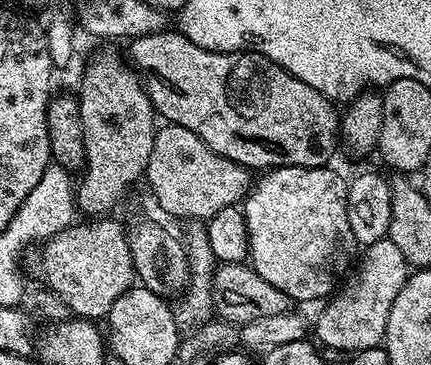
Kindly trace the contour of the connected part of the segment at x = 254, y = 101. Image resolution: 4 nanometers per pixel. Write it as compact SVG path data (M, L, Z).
M163 30L152 35L140 36L131 44L134 45L130 48L131 58L129 57L129 59L138 73L142 85L146 87L146 93L152 102L155 113L161 119L163 116L163 121L184 126L184 130L192 130L192 134L196 134L196 138L200 138L208 147L216 150L216 154L241 164L247 170L255 170L254 168L262 168L258 170L269 170L272 168L325 168L331 163L330 155L333 154L334 147L339 147L340 144L340 112L336 107L335 101L328 99L324 94L320 94L312 86L308 86L308 82L300 82L300 78L288 74L288 70L284 70L267 56L262 56L259 52L253 50L240 52L204 50L200 46L196 46L196 42L188 39L181 30L174 30L174 32Z

